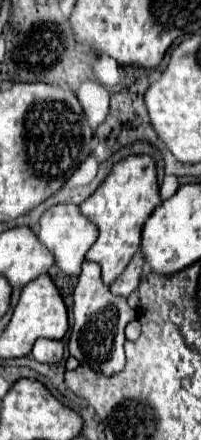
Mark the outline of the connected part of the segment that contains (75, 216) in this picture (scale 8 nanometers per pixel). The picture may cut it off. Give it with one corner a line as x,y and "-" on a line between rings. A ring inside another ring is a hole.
62,203
62,205
50,207
40,217
40,225
38,225
36,237
46,249
50,249
50,253
54,255
54,265
62,273
66,273
66,275
80,275
80,267
84,263
84,255
94,245
94,241
98,237
98,229
78,211
78,205

